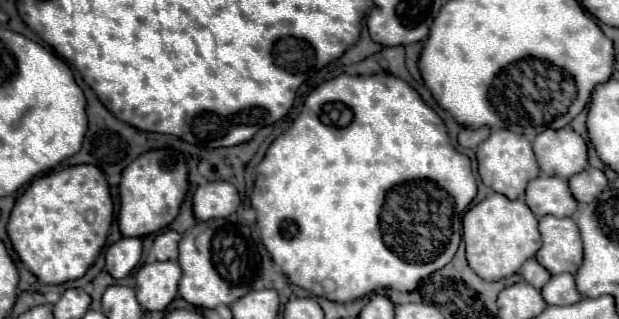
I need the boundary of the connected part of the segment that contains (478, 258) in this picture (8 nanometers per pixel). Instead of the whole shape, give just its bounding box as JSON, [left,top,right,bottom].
[464,194,540,280]

